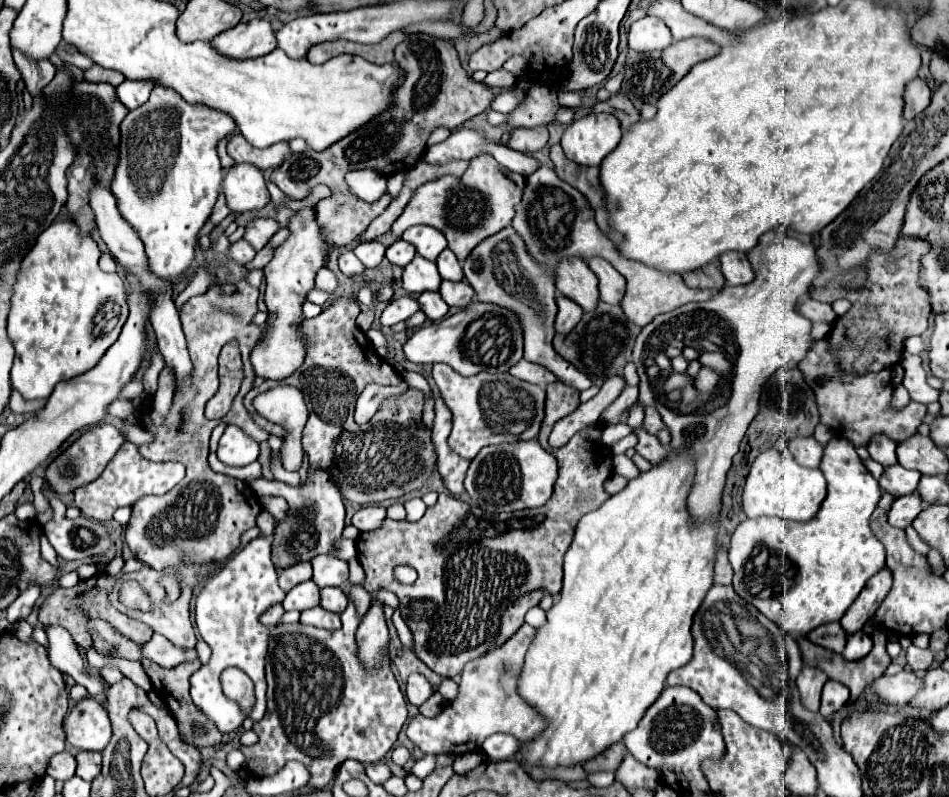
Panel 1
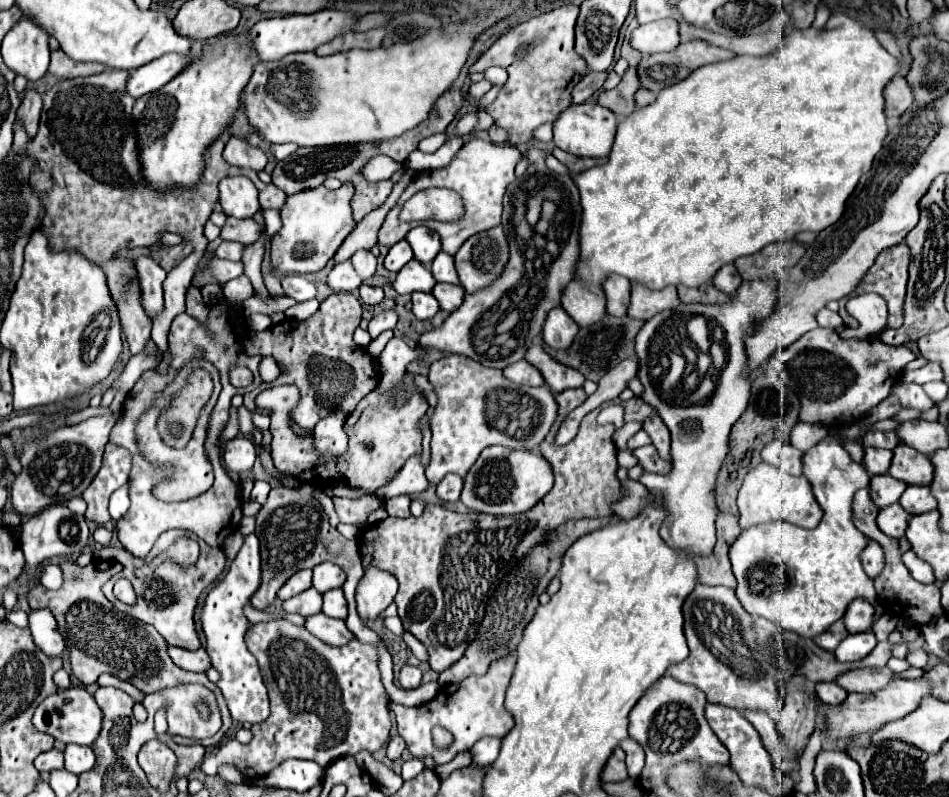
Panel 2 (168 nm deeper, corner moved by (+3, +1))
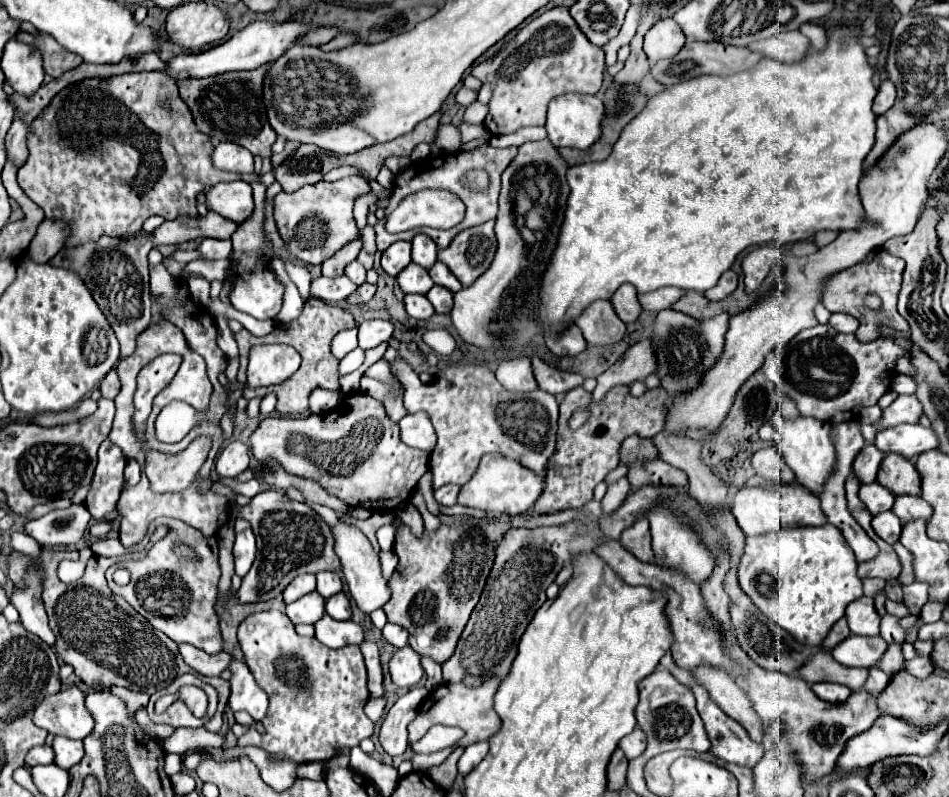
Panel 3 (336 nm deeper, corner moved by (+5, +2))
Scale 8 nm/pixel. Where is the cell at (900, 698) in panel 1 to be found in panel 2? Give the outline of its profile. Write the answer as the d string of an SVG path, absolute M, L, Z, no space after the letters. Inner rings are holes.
M860 668L860 670L850 670L840 674L836 678L836 684L842 686L848 694L850 692L876 692L882 690L890 680L892 680L892 670L890 668Z

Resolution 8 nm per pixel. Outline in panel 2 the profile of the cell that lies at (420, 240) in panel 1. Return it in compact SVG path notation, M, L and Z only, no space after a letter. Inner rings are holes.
M416 226L414 230L410 230L406 240L408 240L408 244L414 250L414 258L418 262L422 262L424 266L428 266L436 258L436 254L440 252L440 238L438 238L438 234L432 232L426 226Z

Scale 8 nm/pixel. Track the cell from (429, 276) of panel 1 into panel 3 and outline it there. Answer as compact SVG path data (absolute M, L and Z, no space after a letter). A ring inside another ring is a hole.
M414 263L406 265L400 273L398 273L398 285L404 293L428 293L434 285L434 281L430 279L428 271L424 267L418 267Z

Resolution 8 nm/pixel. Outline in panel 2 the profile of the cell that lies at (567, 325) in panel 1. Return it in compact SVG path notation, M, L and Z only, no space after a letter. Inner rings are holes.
M558 306L558 308L550 310L550 314L548 314L546 322L544 322L542 336L544 336L544 342L550 348L566 350L574 342L578 330L580 330L578 324Z

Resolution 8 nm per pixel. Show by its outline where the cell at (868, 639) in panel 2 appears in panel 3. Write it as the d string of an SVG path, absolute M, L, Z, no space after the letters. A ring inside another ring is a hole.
M850 635L846 641L838 643L838 647L832 649L832 655L836 661L848 667L874 667L882 653L886 651L888 643L876 635L876 637L862 637L862 635Z

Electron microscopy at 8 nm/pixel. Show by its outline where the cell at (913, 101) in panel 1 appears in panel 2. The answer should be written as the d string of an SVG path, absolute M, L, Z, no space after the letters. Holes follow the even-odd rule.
M896 76L892 78L892 82L888 82L888 86L884 88L884 100L886 100L884 112L888 118L898 118L912 106L914 96L904 76Z

